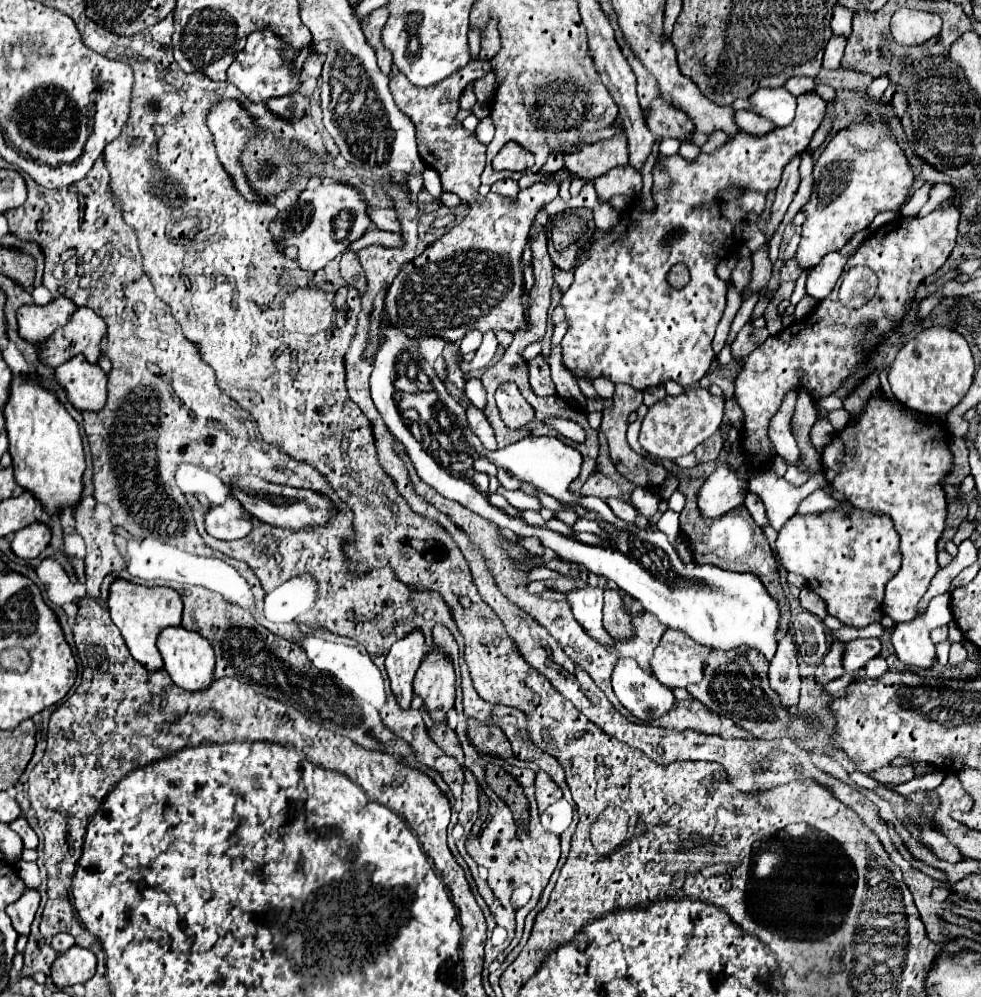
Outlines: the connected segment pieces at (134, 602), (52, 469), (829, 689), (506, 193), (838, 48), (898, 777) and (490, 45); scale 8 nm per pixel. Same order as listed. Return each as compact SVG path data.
M115 580L111 584L107 604L111 620L121 630L121 636L125 638L131 656L151 672L163 668L163 660L157 650L157 636L163 628L181 624L181 610L183 610L181 596L171 588L147 588L131 584L127 580Z
M15 376L11 396L5 406L5 422L9 434L9 454L13 458L15 482L35 494L49 516L59 516L61 510L75 510L83 494L85 452L77 422L57 402L53 392L39 386L39 380Z
M863 667L860 668L859 670L856 670L853 674L844 674L841 678L826 684L824 686L824 689L827 693L829 693L835 698L843 696L843 694L845 694L846 692L848 684L850 684L856 676L864 673L865 668Z
M499 180L495 186L490 187L490 191L495 192L495 194L501 194L503 198L507 198L507 200L513 202L517 198L519 186L517 186L515 180Z
M833 36L825 48L823 56L823 68L825 70L835 70L841 64L843 58L843 48L845 48L845 38L843 36Z
M883 766L881 770L877 770L873 774L873 778L883 784L883 786L895 786L895 784L903 784L909 782L913 778L913 768L911 766Z
M491 16L485 30L483 30L483 36L481 36L481 54L479 54L479 58L491 60L499 50L501 50L501 38L499 38L499 30L497 30L497 18Z

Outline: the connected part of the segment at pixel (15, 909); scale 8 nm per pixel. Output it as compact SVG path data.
M25 890L23 898L19 898L17 902L7 906L7 914L13 920L13 928L17 930L17 934L29 936L31 930L31 922L35 918L35 912L39 908L39 892L37 890Z

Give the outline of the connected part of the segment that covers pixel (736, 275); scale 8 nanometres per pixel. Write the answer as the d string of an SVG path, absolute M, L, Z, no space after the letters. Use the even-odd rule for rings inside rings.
M739 258L737 266L735 266L733 274L731 274L731 280L733 280L733 284L735 284L735 288L739 292L745 290L747 282L751 280L751 260L749 258Z

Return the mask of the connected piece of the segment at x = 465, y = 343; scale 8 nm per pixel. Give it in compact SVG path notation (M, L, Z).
M471 330L463 340L461 340L461 344L459 344L459 348L461 348L461 354L469 354L469 352L475 352L477 348L479 348L479 344L481 344L481 332L479 330Z

